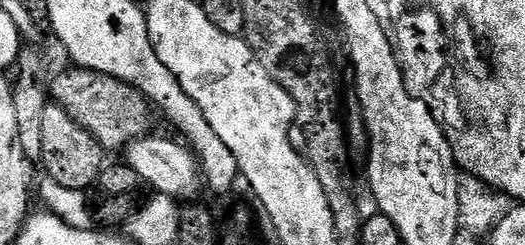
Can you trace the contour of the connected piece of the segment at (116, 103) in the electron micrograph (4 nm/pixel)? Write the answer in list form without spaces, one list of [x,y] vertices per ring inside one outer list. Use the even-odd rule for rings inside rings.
[[[74,66],[71,69],[71,72],[60,73],[51,83],[49,81],[49,95],[103,150],[125,149],[132,141],[147,135],[146,119],[149,118],[151,109],[146,97],[138,89],[114,76],[94,72],[91,68]]]

